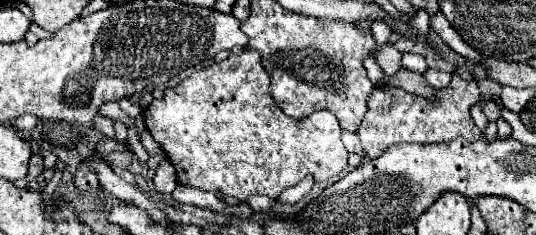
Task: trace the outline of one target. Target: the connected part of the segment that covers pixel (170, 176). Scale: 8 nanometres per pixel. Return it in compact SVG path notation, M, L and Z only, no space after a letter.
M164 159L158 169L156 169L156 177L154 177L154 187L160 193L170 195L176 187L176 171L172 167L172 163L168 163L168 159Z

